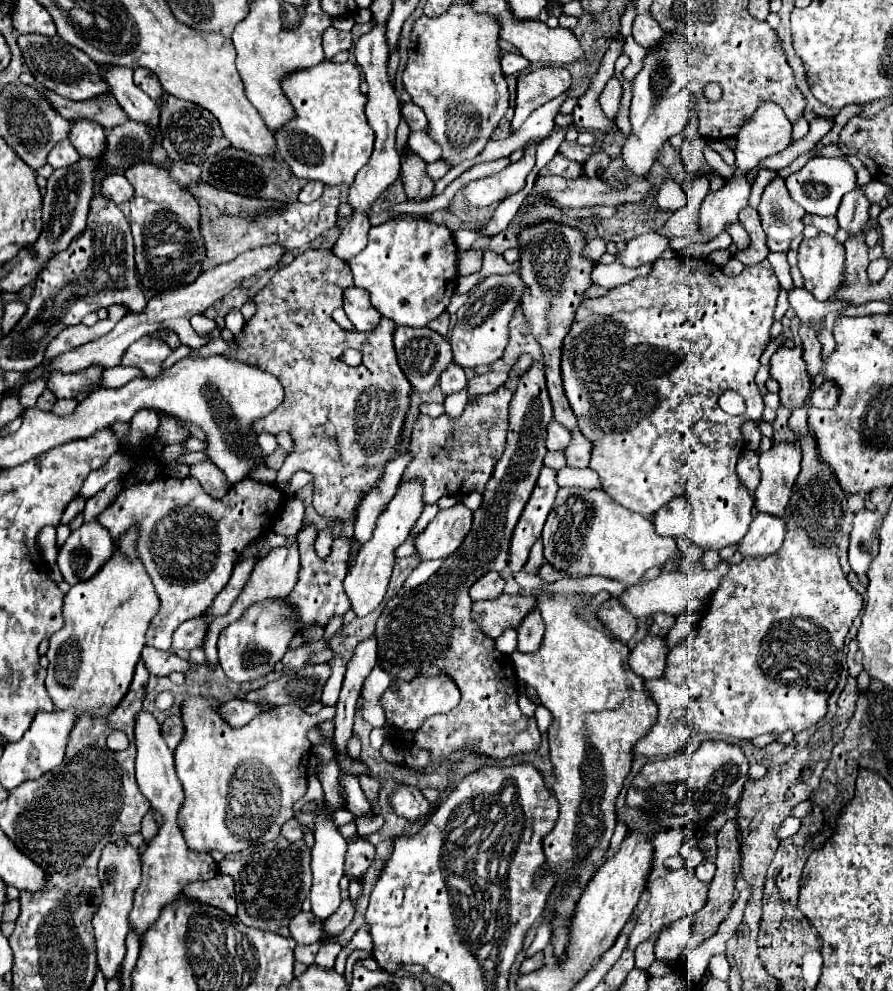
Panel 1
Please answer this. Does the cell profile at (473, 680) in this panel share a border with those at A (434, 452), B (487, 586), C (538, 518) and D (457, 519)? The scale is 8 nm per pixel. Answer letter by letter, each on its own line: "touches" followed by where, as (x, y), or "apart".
A: touches (505, 440)
B: touches (476, 580)
C: touches (520, 515)
D: touches (463, 539)

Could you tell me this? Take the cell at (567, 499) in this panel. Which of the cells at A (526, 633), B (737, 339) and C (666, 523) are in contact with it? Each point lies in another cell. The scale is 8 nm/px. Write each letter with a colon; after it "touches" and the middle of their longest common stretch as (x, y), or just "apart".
A: apart
B: touches (623, 505)
C: touches (657, 533)

